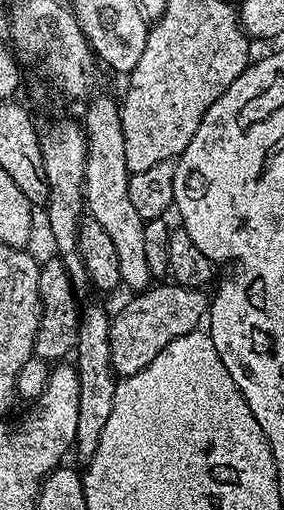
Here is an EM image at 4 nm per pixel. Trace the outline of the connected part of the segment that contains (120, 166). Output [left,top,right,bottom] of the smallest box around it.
[82,95,153,293]

